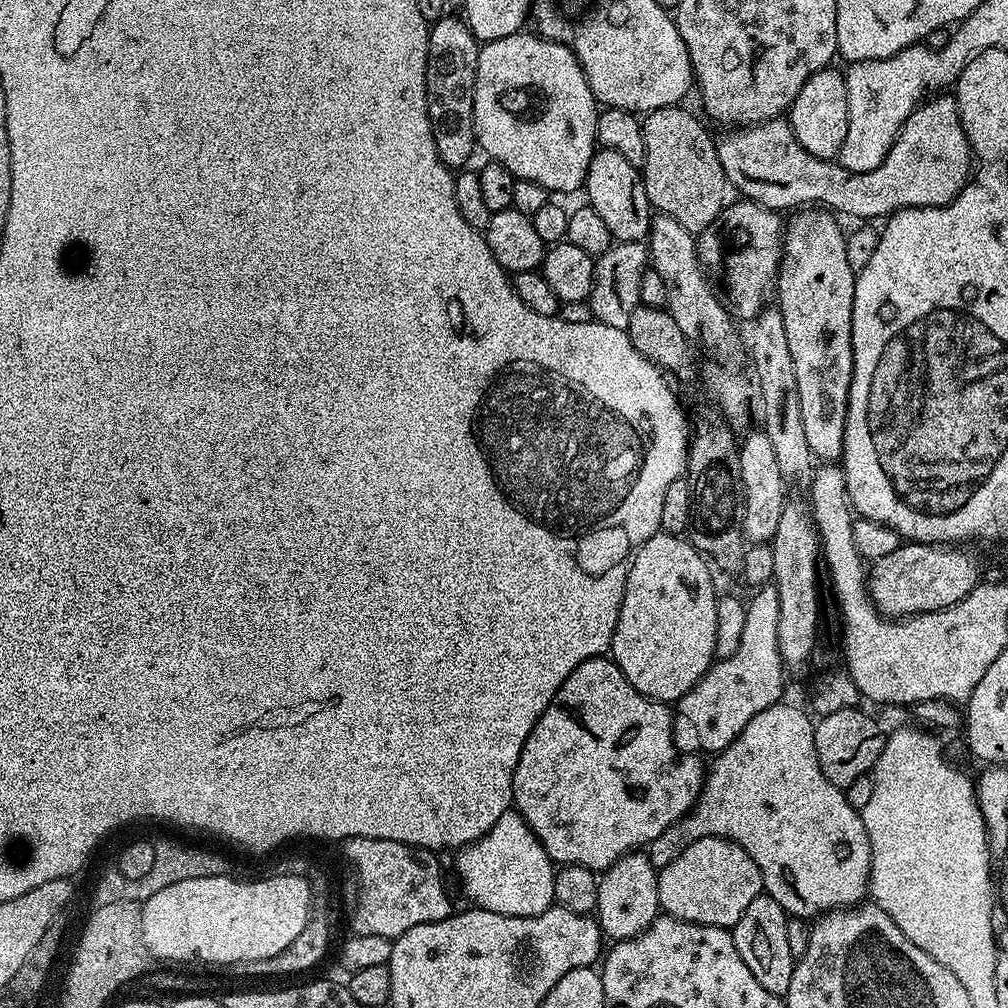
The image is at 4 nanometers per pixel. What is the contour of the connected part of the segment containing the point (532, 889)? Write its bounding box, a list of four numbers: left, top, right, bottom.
[455,812,557,916]

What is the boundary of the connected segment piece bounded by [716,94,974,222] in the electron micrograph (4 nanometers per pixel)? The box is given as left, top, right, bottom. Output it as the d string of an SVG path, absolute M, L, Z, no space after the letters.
M952 94L933 95L915 108L900 127L894 146L888 151L884 161L872 172L848 172L836 160L823 160L810 154L798 142L792 125L784 118L736 126L725 132L728 133L716 140L716 153L718 162L722 162L725 181L731 187L733 184L743 199L777 210L823 206L841 217L857 216L860 222L872 222L875 216L887 218L903 208L940 208L953 200L964 185L969 183L970 173L974 168L972 147L968 144L958 114L956 97Z

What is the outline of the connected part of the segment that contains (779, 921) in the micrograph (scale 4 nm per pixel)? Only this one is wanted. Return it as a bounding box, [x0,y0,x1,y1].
[730,894,794,998]

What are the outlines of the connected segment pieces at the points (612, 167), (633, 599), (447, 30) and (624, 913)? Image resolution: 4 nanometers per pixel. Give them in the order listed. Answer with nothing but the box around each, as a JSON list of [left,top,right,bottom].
[[583,148,654,243],[610,534,718,702],[426,14,481,170],[594,850,661,941]]

